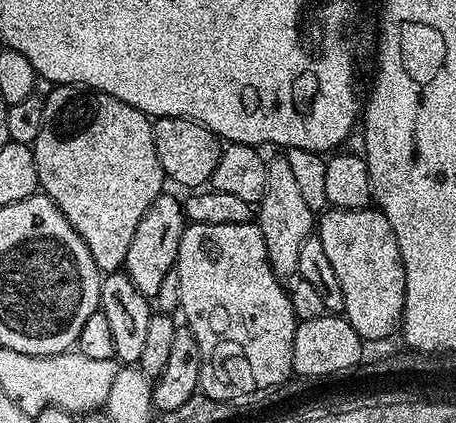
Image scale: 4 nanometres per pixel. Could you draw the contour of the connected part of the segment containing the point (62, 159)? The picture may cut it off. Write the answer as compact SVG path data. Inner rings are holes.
M56 85L44 99L42 133L38 133L36 142L31 144L34 161L38 165L40 191L52 198L54 205L58 205L58 209L66 217L66 221L70 221L70 225L74 225L78 237L82 237L82 241L86 241L86 249L90 249L90 257L94 257L96 267L102 273L111 273L123 268L126 261L126 249L130 249L130 240L134 237L134 231L138 229L138 221L142 221L146 209L150 209L153 201L165 190L166 176L158 161L158 153L154 149L152 125L153 120L149 116L143 115L142 112L130 105L126 105L126 101L118 101L118 97L110 97L101 91L90 91L71 85Z

